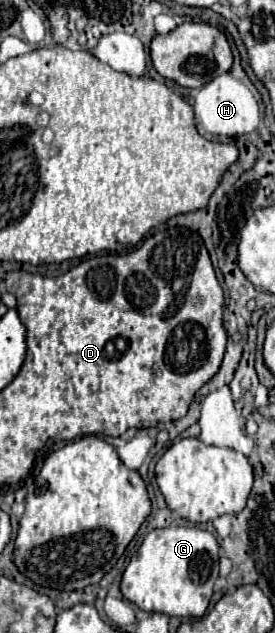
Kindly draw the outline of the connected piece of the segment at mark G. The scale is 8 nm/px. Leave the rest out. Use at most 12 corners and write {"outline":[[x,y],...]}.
{"outline":[[154,529],[122,575],[142,611],[202,617],[216,537]]}

